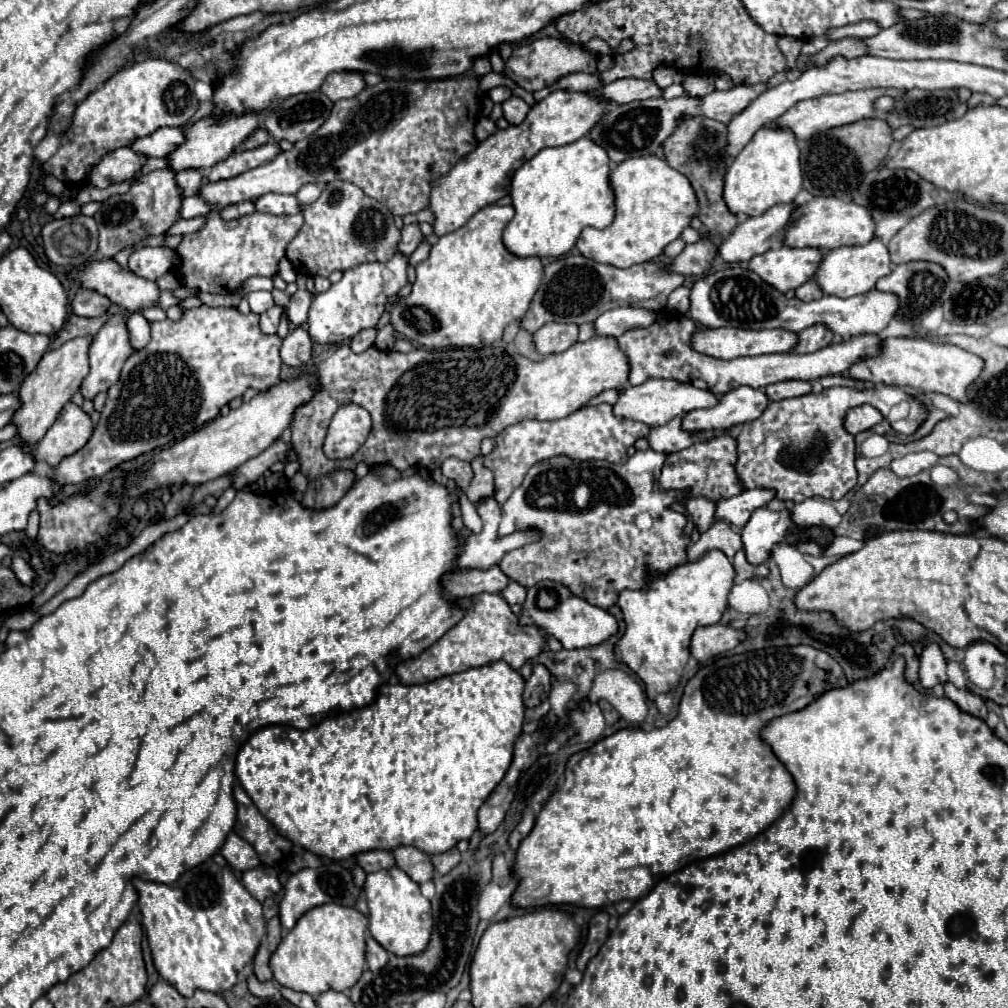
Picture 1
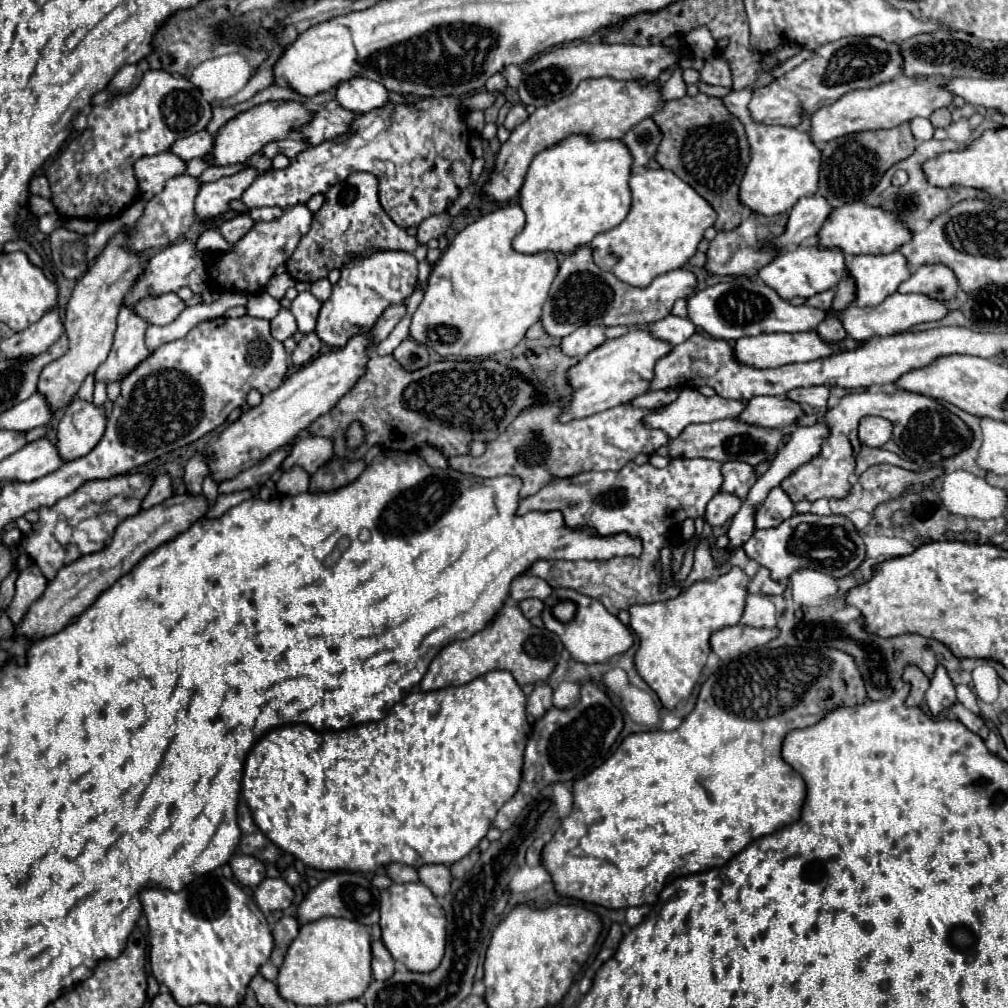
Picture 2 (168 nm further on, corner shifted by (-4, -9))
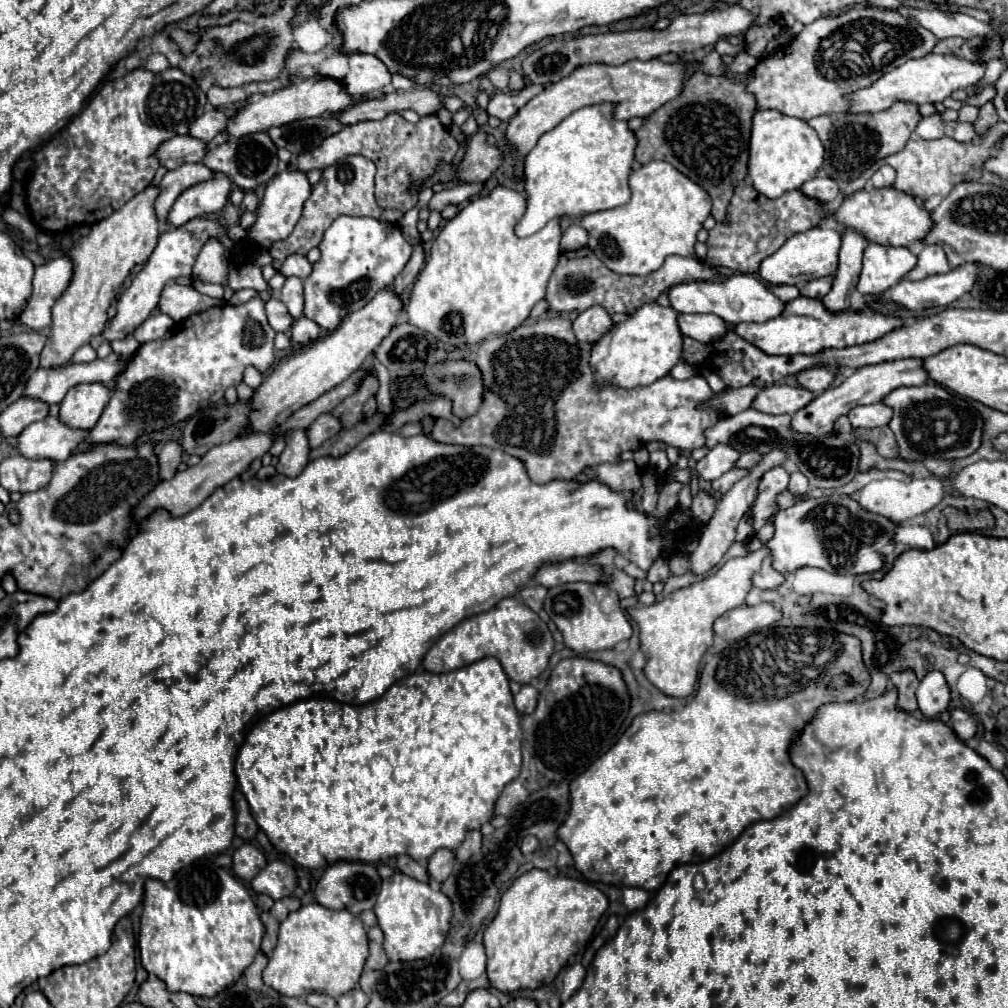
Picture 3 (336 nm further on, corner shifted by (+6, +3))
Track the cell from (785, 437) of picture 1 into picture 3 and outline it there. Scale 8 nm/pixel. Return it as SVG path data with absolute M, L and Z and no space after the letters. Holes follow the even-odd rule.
M935 382L913 388L895 388L881 402L893 408L889 428L895 434L901 456L907 460L965 458L973 454L981 444L983 420L973 408L971 400L951 394Z

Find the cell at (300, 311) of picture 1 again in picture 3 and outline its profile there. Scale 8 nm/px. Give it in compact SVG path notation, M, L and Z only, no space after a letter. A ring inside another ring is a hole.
M297 276L287 278L285 286L279 292L279 300L287 306L289 314L297 320L303 316L303 308L305 308L305 298L303 298L303 280Z

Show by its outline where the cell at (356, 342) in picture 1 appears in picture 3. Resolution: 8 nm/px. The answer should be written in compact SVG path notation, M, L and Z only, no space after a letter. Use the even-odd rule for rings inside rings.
M419 244L419 246L413 250L413 256L411 256L411 260L407 262L407 266L403 268L403 272L401 272L401 274L395 278L395 282L393 282L395 294L401 294L409 284L415 282L419 270L421 270L421 266L423 266L423 262L425 262L425 254L423 254L423 246Z

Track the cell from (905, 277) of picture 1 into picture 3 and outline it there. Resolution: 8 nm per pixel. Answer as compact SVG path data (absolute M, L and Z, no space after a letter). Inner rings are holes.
M925 246L921 254L917 256L915 268L905 276L907 280L923 280L933 274L945 274L949 272L947 256L941 246Z

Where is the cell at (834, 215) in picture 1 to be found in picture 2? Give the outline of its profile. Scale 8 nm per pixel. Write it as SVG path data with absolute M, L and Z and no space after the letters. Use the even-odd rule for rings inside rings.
M853 202L837 208L819 232L821 248L841 248L845 254L891 254L899 250L905 242L909 242L913 232L907 228L899 216L891 216L875 206L867 206L863 202Z

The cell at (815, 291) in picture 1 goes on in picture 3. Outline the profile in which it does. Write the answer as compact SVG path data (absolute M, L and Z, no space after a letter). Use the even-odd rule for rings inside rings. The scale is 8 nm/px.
M825 276L825 278L811 280L811 282L807 282L807 284L801 288L801 296L807 296L807 298L821 298L821 296L825 296L825 294L829 292L831 282L833 282L833 276Z

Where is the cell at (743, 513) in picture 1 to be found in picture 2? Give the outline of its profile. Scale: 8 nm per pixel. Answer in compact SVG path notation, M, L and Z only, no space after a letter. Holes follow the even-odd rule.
M773 488L761 508L755 514L757 528L775 528L783 520L791 518L795 514L795 506L791 498L783 492L783 488Z

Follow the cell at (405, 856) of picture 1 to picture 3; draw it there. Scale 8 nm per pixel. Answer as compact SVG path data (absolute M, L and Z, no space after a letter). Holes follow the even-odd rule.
M441 848L441 850L437 850L437 852L427 860L427 872L429 872L429 876L431 876L433 880L443 882L443 880L449 876L449 872L451 872L453 862L455 862L453 852Z

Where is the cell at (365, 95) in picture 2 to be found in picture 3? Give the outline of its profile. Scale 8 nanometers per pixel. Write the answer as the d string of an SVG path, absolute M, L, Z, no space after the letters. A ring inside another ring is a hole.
M351 54L349 56L349 72L343 78L347 94L361 98L361 96L371 96L383 90L389 90L391 86L391 74L377 60L375 56L365 56L365 54Z

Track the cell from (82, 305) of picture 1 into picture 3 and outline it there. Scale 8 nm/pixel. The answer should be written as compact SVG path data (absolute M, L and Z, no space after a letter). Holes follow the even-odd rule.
M147 186L143 192L125 202L111 216L93 224L87 236L71 244L69 256L73 260L73 278L67 290L53 306L53 322L47 330L47 342L41 352L41 368L59 368L71 362L77 348L103 332L107 324L107 310L115 302L117 290L137 264L145 264L159 238L159 222L153 210L159 188Z

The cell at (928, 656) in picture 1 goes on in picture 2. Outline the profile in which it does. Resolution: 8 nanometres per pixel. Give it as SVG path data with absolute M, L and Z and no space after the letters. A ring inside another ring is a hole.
M937 666L925 698L927 698L927 706L929 706L933 716L939 716L943 710L951 708L951 704L957 704L955 686L953 686L953 682L947 676L947 670L943 666Z

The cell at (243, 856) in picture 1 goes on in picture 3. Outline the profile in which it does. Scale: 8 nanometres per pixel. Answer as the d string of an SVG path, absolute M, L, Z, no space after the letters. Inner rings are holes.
M243 844L233 854L233 872L243 880L251 880L265 864L265 856L253 844Z

